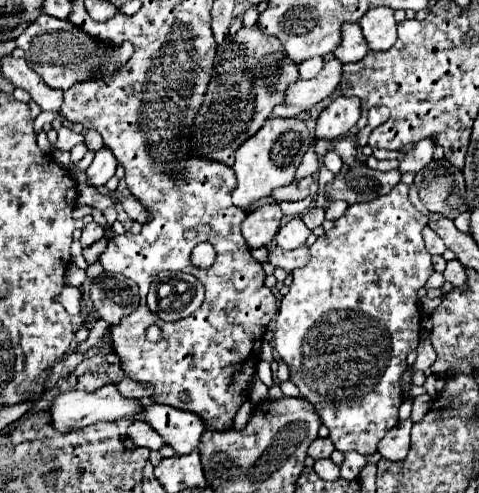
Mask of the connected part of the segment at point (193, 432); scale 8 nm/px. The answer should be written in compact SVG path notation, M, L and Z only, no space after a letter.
M149 405L145 409L145 421L171 445L177 453L191 453L205 431L203 419L191 411L181 411L169 405Z

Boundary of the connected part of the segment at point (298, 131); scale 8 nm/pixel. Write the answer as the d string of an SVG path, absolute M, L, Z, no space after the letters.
M275 117L267 119L265 125L259 129L259 133L255 133L255 137L245 141L235 151L233 171L237 177L237 185L231 191L233 203L239 209L251 211L251 205L255 201L269 197L271 191L281 185L289 185L295 179L295 171L305 151L309 149L309 145L311 145L311 137L303 119L297 119L297 117L295 119L275 119Z

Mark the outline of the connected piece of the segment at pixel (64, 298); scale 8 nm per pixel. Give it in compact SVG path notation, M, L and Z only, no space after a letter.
M65 287L57 299L59 299L59 303L63 303L63 307L65 307L71 315L77 315L77 313L81 311L81 291L79 291L79 289L75 289L75 287Z

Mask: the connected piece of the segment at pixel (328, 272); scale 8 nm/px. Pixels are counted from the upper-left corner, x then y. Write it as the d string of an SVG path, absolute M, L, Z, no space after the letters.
M399 183L399 185L393 187L391 193L383 195L383 197L377 197L375 201L349 205L347 213L335 221L335 227L329 233L317 237L317 241L311 245L311 261L305 267L295 269L291 273L293 275L293 283L289 285L289 293L281 299L279 313L275 317L275 339L273 339L275 345L273 347L277 349L279 357L287 363L289 373L291 373L289 379L299 387L301 397L307 399L309 403L313 403L313 407L319 413L321 421L331 431L331 441L333 441L335 449L343 451L343 453L345 451L357 451L357 453L363 453L363 455L375 453L377 451L377 443L385 437L385 433L389 429L393 429L399 423L397 411L399 411L399 405L403 403L403 395L401 395L401 387L399 387L399 377L401 377L401 373L407 367L407 363L405 363L407 353L417 349L419 339L421 339L421 319L419 319L421 311L419 311L417 289L427 283L429 275L433 273L433 265L431 265L431 255L425 249L425 241L423 241L423 235L421 235L423 227L427 225L427 217L423 213L419 213L409 203L407 191L409 191L409 187Z

